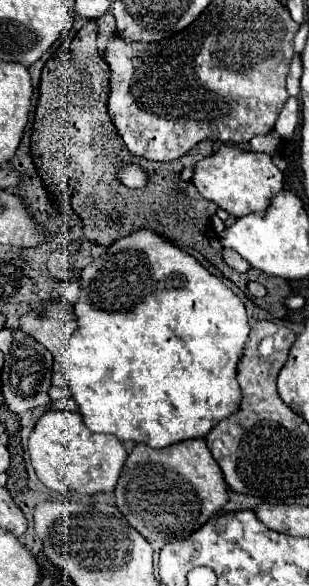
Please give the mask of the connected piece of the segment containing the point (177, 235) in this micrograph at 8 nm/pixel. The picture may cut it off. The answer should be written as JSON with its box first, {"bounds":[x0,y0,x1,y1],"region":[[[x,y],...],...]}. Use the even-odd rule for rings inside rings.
{"bounds":[30,20,248,292],"region":[[[96,20],[88,22],[72,42],[58,48],[44,64],[38,86],[40,98],[30,130],[30,152],[42,186],[46,188],[48,196],[58,202],[56,180],[66,184],[68,190],[60,192],[66,192],[70,196],[70,206],[84,224],[82,234],[86,240],[108,246],[110,242],[130,234],[134,228],[152,228],[154,232],[174,240],[190,254],[204,256],[228,280],[232,280],[242,292],[246,292],[248,278],[232,270],[222,260],[220,238],[210,228],[210,216],[216,214],[218,206],[202,198],[200,192],[196,192],[196,202],[190,202],[196,188],[192,182],[180,180],[180,172],[186,166],[194,166],[198,160],[214,152],[212,142],[202,140],[184,158],[172,162],[132,160],[134,156],[128,156],[122,138],[118,136],[114,124],[110,124],[110,116],[106,112],[108,68],[96,48],[96,30]],[[128,162],[138,164],[150,174],[150,182],[142,190],[130,190],[116,178],[116,168]],[[178,188],[182,188],[182,192],[176,192]]]}

